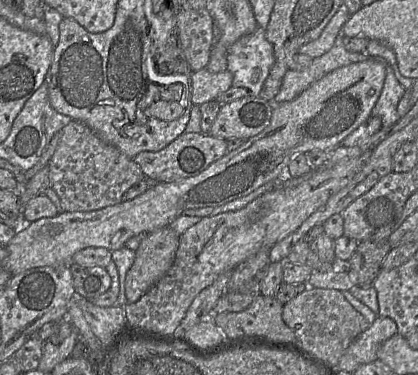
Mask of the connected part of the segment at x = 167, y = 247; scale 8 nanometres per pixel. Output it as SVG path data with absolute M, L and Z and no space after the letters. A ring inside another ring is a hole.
M169 226L146 233L135 251L135 260L126 274L128 303L138 301L171 268L180 235Z

